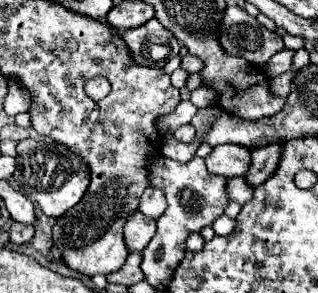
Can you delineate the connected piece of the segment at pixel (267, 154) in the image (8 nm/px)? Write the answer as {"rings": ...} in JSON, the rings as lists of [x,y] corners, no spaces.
{"rings":[[[281,142],[255,148],[253,150],[253,168],[249,168],[249,172],[245,176],[247,182],[251,186],[259,186],[265,180],[269,180],[281,162],[281,152],[283,152]]]}

